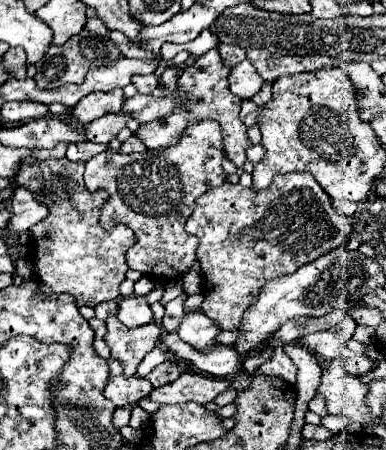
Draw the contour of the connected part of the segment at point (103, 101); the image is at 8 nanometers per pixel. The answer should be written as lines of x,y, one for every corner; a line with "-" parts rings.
123,90
115,92
93,92
79,100
79,104
73,108
73,116
79,124
89,124
97,116
103,114
119,114
123,106

